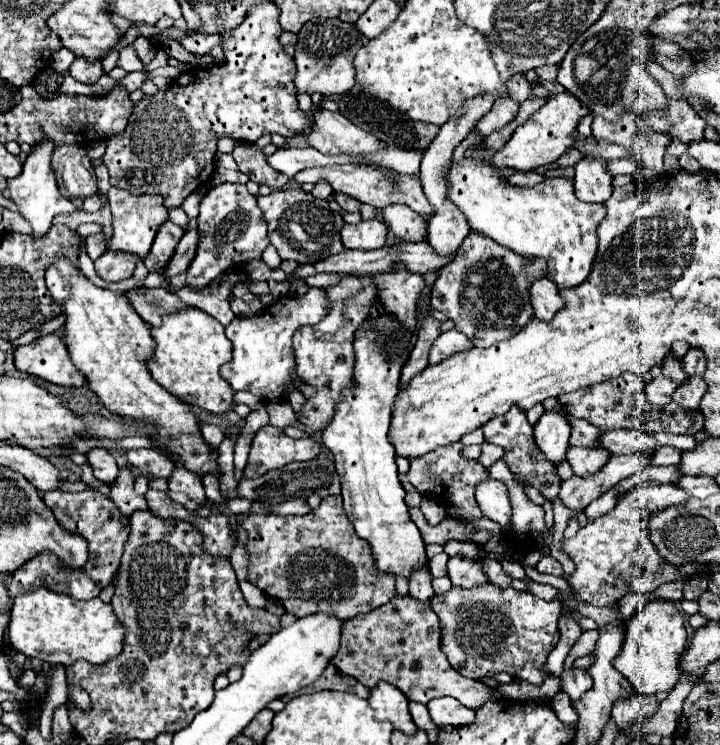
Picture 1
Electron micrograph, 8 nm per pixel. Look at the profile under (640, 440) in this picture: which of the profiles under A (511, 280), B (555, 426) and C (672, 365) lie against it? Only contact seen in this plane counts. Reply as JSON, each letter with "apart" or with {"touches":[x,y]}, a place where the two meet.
{"A":"apart","B":"apart","C":"apart"}

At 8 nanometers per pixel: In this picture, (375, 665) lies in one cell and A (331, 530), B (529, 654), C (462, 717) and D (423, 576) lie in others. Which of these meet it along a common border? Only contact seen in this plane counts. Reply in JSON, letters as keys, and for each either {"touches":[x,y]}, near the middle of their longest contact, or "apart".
{"A":{"touches":[371,610]},"B":{"touches":[443,650]},"C":{"touches":[455,699]},"D":{"touches":[417,598]}}

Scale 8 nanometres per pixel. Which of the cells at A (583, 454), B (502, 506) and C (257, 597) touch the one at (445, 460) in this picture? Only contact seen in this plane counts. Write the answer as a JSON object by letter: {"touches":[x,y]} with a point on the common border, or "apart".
{"A":"apart","B":{"touches":[475,498]},"C":"apart"}

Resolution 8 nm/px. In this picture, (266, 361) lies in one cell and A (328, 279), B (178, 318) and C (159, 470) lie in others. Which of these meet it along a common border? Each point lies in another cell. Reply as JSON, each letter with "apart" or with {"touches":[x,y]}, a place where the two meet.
{"A":{"touches":[315,286]},"B":{"touches":[227,362]},"C":"apart"}

